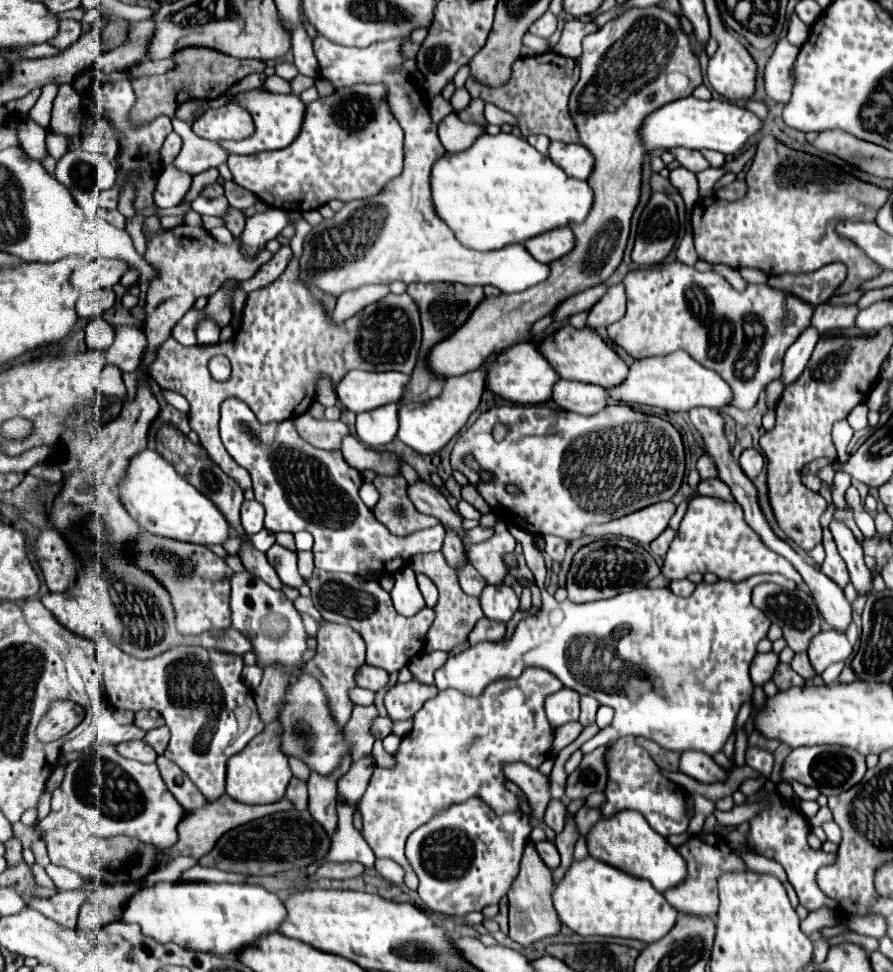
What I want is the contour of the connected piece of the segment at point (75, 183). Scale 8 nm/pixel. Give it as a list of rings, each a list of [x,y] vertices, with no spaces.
[[[85,150],[67,152],[55,170],[55,178],[71,190],[77,198],[83,190],[109,190],[115,186],[117,166],[103,154],[91,154]]]

